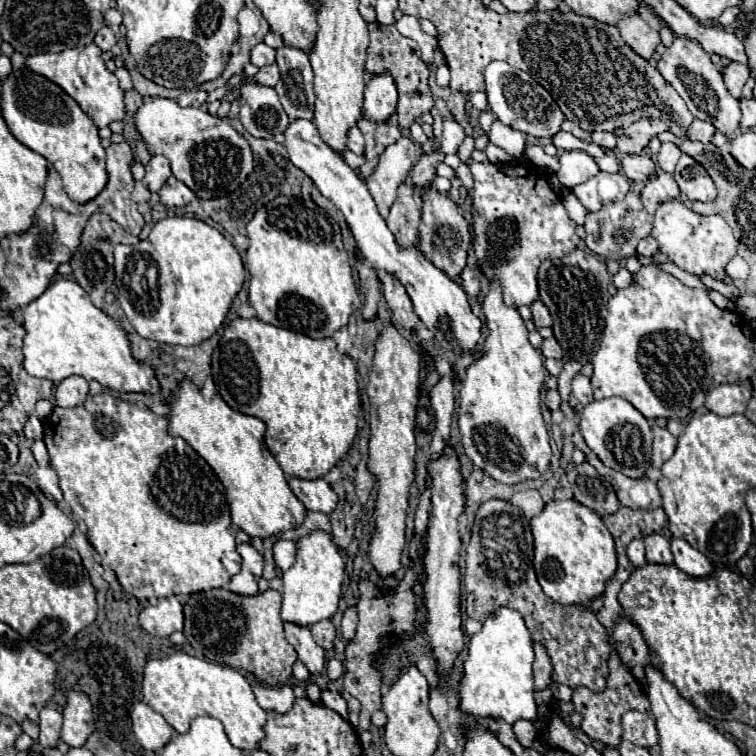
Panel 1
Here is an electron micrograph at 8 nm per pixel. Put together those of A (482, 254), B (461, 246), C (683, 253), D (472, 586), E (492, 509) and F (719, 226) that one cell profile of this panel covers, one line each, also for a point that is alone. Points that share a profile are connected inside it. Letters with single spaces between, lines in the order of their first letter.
A
B
C F
D E

